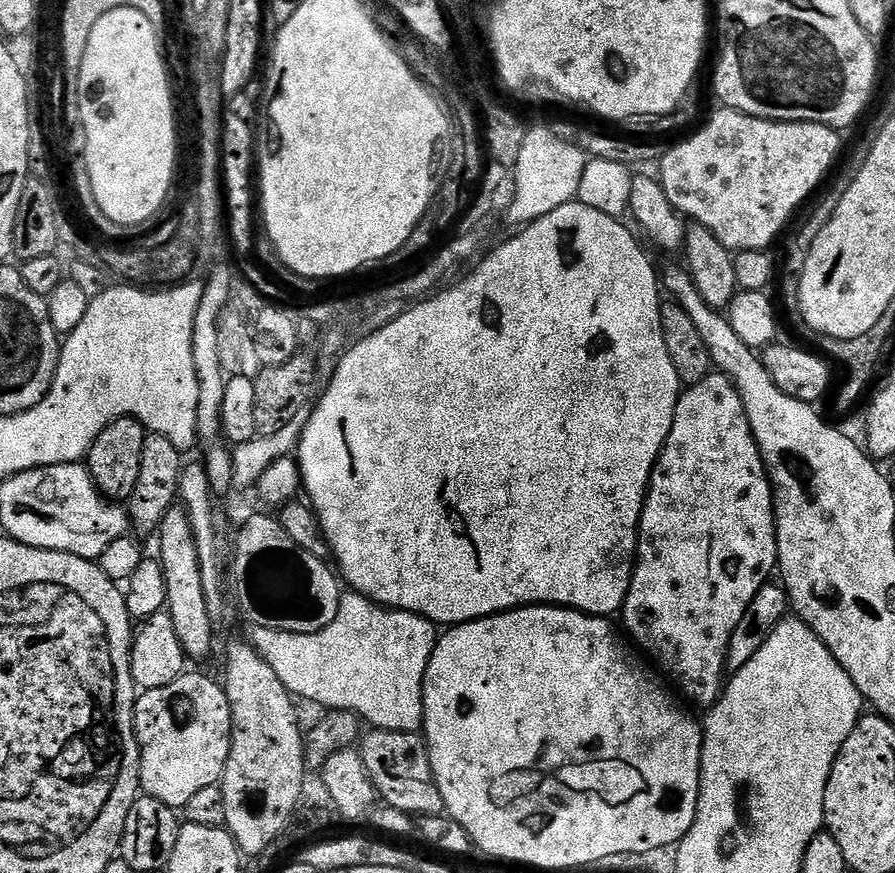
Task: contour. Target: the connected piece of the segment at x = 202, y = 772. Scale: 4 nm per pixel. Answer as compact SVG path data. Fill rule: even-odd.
M188 670L177 680L170 682L170 686L162 686L149 692L141 691L136 702L136 741L140 747L140 786L143 795L153 796L158 798L158 802L162 802L166 806L182 810L186 806L186 802L190 802L192 795L206 790L206 786L219 784L224 779L226 762L230 758L230 746L232 745L232 707L226 698L223 687L217 681L215 684L210 677L203 676L200 672Z

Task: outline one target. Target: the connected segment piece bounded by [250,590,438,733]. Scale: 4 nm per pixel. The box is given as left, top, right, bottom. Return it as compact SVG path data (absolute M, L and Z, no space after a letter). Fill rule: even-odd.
M348 590L340 597L338 615L326 630L314 634L294 634L282 630L253 627L250 643L266 658L278 674L282 686L293 697L321 704L321 709L337 712L346 710L360 717L365 725L385 732L419 733L424 726L424 675L426 666L436 649L437 625L424 616L386 608L355 590Z

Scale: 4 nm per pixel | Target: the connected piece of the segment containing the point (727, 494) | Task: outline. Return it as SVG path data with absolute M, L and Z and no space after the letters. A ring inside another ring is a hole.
M713 374L702 382L685 387L680 394L680 401L674 414L674 422L670 426L670 434L664 443L664 450L656 461L652 472L652 481L648 483L648 497L644 500L644 509L640 515L640 538L638 541L638 559L632 570L632 581L628 597L622 609L624 624L628 627L627 635L637 645L641 644L666 671L672 675L671 683L681 688L696 704L711 706L720 699L720 693L726 687L726 669L728 666L728 647L734 630L738 630L738 622L742 622L742 614L754 602L754 594L769 583L768 576L777 571L776 562L776 502L772 499L772 484L768 481L768 471L764 468L764 459L752 436L750 422L746 418L746 410L742 406L742 398L738 390L726 376Z

